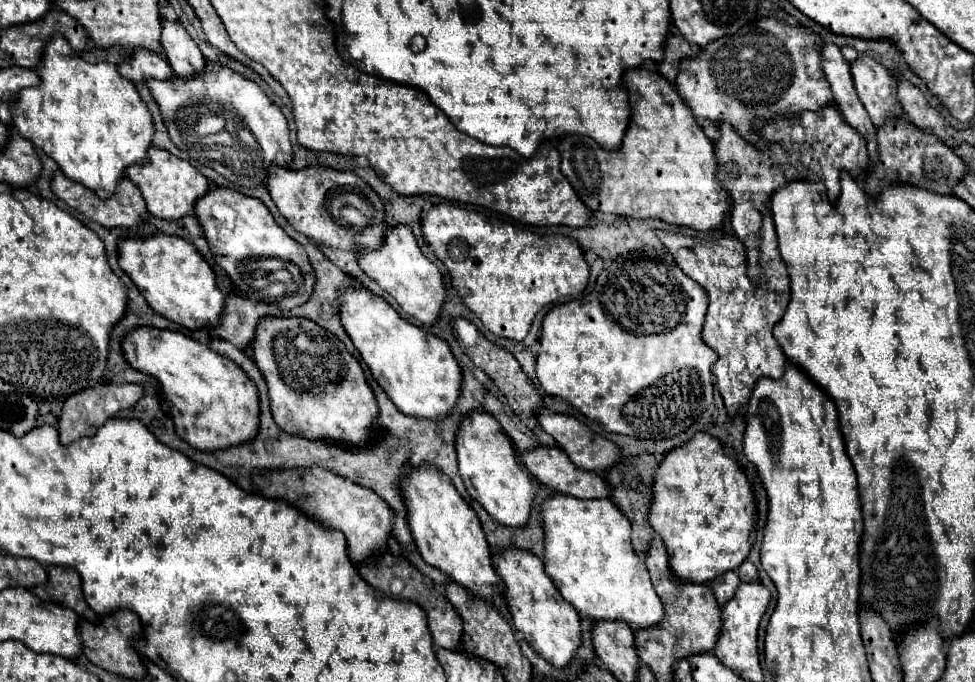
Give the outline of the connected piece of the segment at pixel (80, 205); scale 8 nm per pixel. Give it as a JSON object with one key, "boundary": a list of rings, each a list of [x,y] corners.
{"boundary":[[[60,170],[54,172],[54,178],[52,178],[52,184],[50,184],[50,186],[52,186],[52,192],[54,192],[60,200],[64,200],[70,208],[82,212],[86,218],[90,218],[90,220],[102,224],[104,228],[116,228],[116,226],[120,226],[120,228],[136,230],[138,224],[146,218],[146,212],[148,212],[148,210],[146,210],[146,202],[144,202],[144,198],[142,198],[138,186],[132,184],[130,178],[122,178],[122,180],[118,182],[118,186],[116,186],[116,192],[114,192],[110,198],[106,198],[106,200],[100,200],[100,198],[98,198],[92,190],[88,190],[86,186],[82,186],[82,184],[78,184],[78,182],[72,182],[72,180],[66,178]]]}

